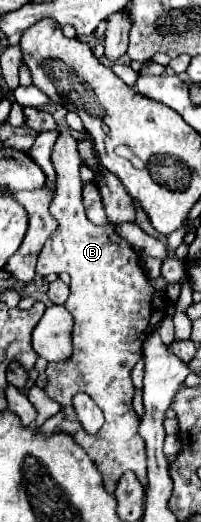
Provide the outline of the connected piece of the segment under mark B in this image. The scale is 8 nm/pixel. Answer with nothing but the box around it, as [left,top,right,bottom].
[36,126,168,494]

